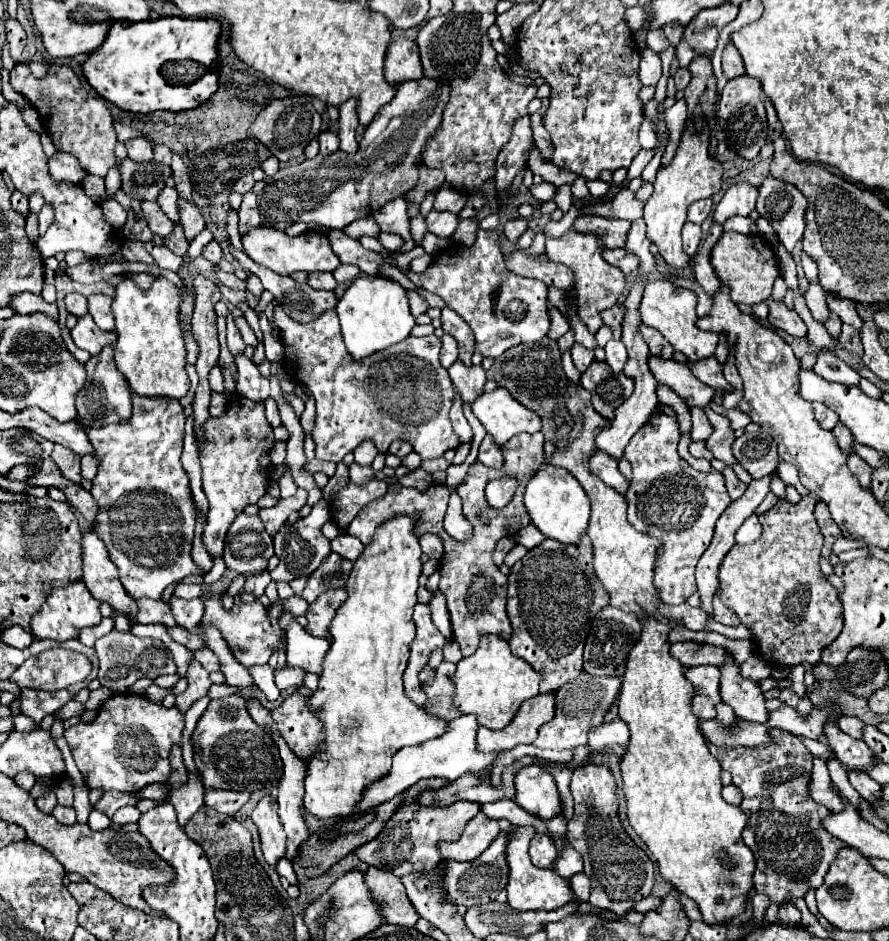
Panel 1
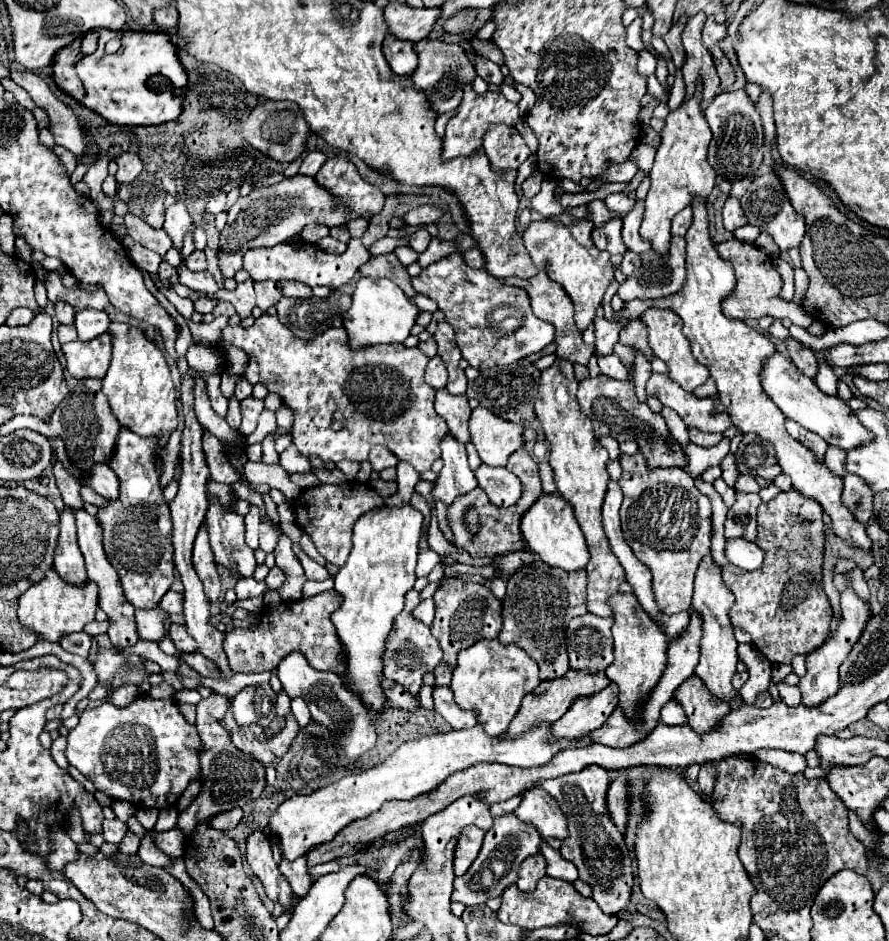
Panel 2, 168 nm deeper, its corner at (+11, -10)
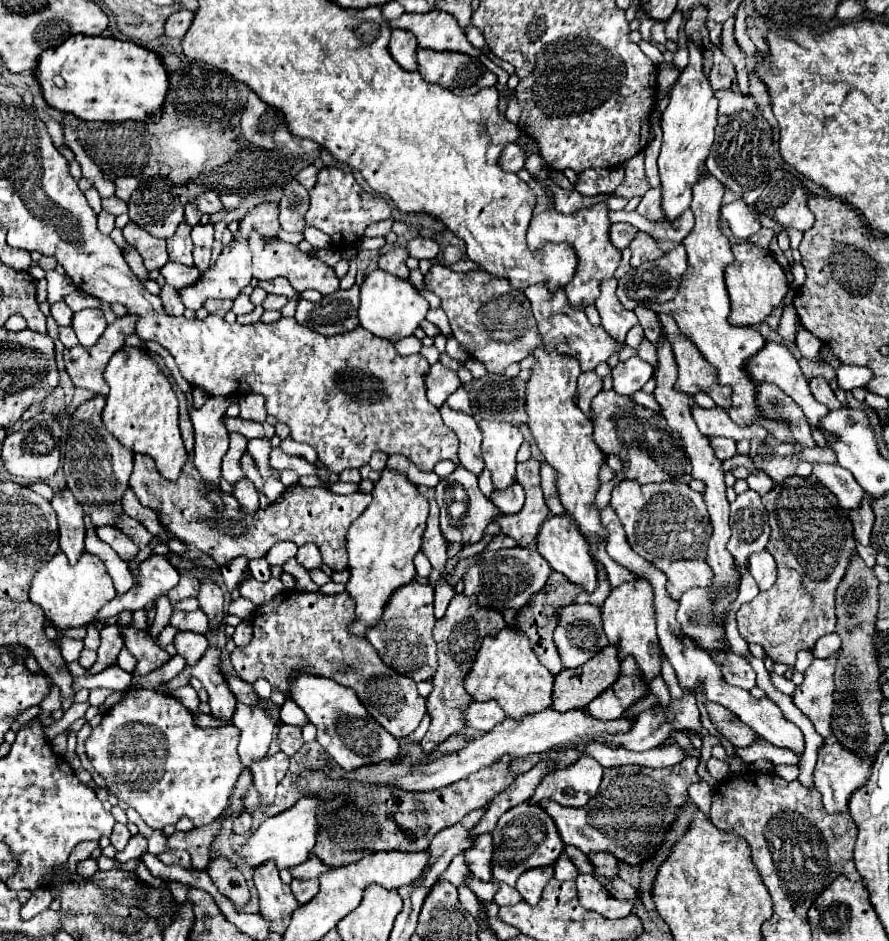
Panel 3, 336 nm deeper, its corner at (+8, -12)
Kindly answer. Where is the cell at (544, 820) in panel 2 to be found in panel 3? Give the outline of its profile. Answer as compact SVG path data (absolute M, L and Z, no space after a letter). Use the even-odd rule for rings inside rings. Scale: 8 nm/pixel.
M688 757L686 761L664 769L638 765L604 769L602 785L590 799L590 823L586 809L562 807L556 801L540 801L538 805L550 813L566 845L574 845L584 853L610 851L622 863L640 865L662 843L664 831L674 821L678 807L682 807L688 799L688 787L700 779L696 767L698 759Z

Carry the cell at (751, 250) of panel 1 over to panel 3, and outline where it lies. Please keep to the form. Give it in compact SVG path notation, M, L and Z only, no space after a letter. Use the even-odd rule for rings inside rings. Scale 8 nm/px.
M740 243L732 245L734 263L730 263L724 271L726 289L730 295L732 311L730 311L730 325L756 325L766 321L766 317L780 305L782 297L788 293L788 283L784 269L778 265L770 249L760 249L756 245Z

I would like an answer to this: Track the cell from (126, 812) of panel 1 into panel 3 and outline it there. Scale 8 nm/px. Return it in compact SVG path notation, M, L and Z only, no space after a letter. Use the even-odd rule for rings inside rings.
M116 823L116 825L114 825L114 831L112 831L112 835L110 835L110 841L112 841L112 845L116 847L116 851L122 851L122 849L126 847L128 839L130 839L128 827L122 825L122 823Z

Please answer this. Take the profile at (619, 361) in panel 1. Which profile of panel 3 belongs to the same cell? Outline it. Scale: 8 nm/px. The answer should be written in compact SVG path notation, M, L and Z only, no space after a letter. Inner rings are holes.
M630 357L626 361L618 361L612 367L614 391L620 395L634 395L652 377L652 373L654 373L654 369L640 357Z

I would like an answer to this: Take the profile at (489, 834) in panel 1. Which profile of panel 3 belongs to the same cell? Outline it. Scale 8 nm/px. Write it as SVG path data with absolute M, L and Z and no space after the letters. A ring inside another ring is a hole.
M478 835L474 845L464 853L466 865L472 877L482 881L492 881L490 875L490 857L492 857L492 835Z

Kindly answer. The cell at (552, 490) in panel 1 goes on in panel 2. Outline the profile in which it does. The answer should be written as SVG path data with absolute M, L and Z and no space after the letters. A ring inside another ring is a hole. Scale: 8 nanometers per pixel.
M543 495L539 499L539 503L535 503L535 507L531 507L531 511L527 511L527 515L523 515L521 531L523 531L523 539L525 539L527 547L533 553L537 553L547 565L559 567L563 571L579 571L579 569L587 567L589 549L583 539L583 531L575 523L573 511L563 497Z

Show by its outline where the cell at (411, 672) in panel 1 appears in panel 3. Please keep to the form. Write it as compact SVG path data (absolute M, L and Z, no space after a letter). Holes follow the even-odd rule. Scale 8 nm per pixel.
M414 581L400 587L390 597L382 621L366 635L366 639L372 643L372 647L378 651L380 659L386 665L394 667L402 675L408 675L416 683L430 681L436 669L436 641L432 639L432 627L436 623L436 617L432 611L432 599L434 589L430 585L420 585Z

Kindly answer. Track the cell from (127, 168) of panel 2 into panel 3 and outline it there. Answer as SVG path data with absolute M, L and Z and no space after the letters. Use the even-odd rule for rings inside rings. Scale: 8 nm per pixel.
M118 177L114 183L116 183L116 197L128 201L140 181L138 181L138 177Z

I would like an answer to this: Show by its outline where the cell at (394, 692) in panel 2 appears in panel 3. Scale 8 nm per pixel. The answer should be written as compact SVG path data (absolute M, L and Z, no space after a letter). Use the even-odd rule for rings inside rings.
M282 591L274 599L266 607L270 611L262 614L257 611L254 615L252 641L236 647L230 655L238 677L248 683L264 677L272 687L278 687L290 697L286 677L294 669L324 675L340 685L352 687L368 713L394 737L406 737L420 725L426 713L426 699L418 693L416 683L384 665L364 637L348 633L348 625L354 621L354 601L350 601L346 591L338 595Z

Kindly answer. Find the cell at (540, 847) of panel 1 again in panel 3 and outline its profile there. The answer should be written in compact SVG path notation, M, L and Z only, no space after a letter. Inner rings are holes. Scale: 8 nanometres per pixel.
M544 865L542 869L530 869L530 871L522 873L522 877L518 877L516 889L524 897L526 903L536 905L540 901L540 895L544 891L546 883L552 879L552 875L554 875L552 865Z

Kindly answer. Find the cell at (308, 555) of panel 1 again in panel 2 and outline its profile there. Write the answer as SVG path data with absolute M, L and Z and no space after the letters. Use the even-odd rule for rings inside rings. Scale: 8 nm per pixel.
M273 567L273 569L269 571L267 579L265 579L267 587L271 587L271 589L279 589L279 587L283 585L283 581L285 581L285 573L283 573L281 569L277 569L277 567Z

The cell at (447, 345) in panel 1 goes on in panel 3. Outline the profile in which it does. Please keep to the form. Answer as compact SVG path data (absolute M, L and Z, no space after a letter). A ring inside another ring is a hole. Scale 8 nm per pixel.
M436 363L430 367L430 373L426 377L426 391L428 391L428 401L436 407L440 407L448 395L452 395L460 387L460 379L456 371L450 371L442 363Z

